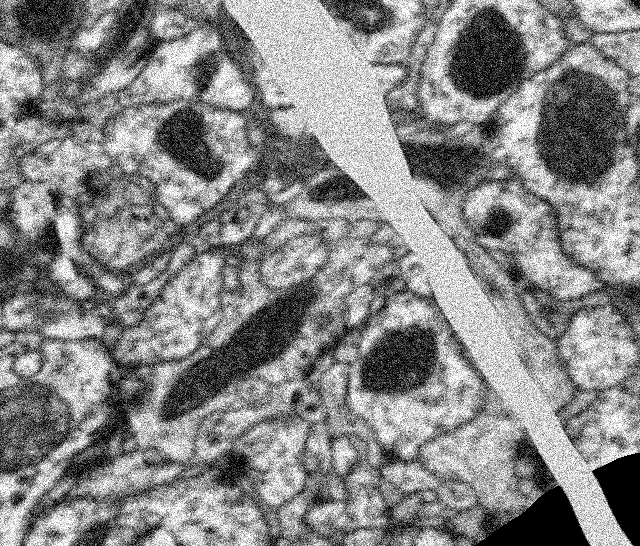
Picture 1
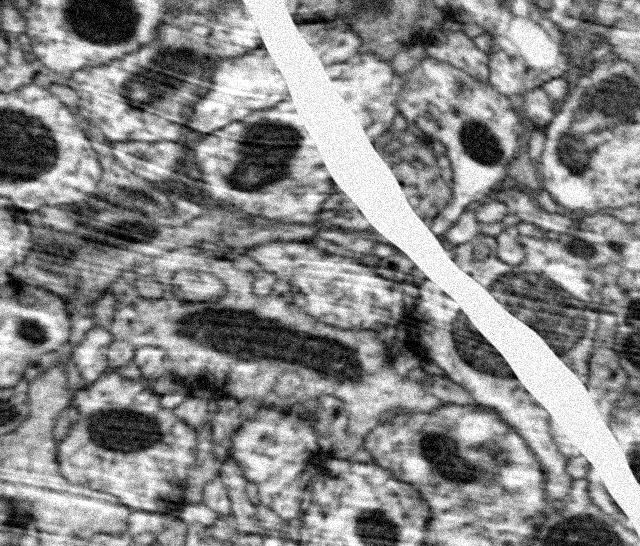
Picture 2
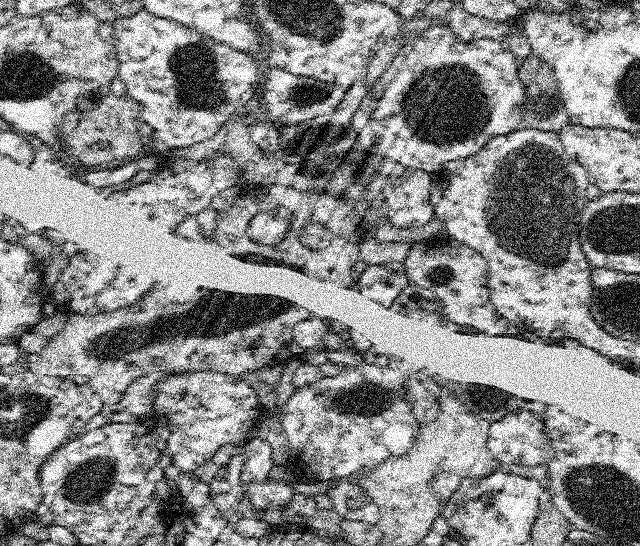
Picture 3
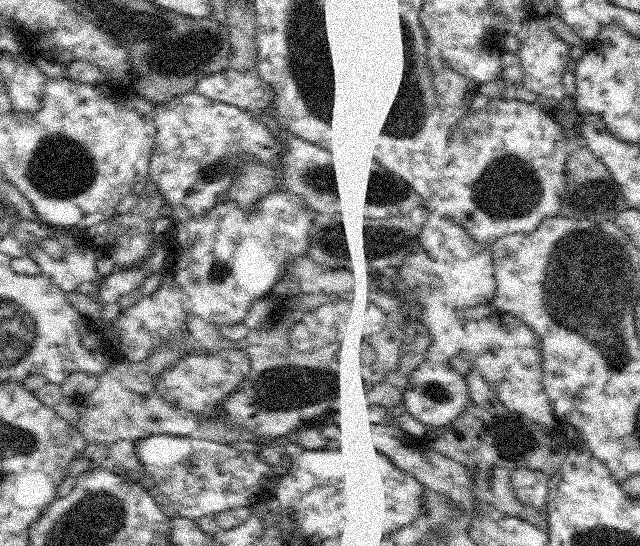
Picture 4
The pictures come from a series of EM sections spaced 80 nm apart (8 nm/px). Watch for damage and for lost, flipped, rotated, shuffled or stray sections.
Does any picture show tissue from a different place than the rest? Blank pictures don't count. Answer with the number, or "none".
none

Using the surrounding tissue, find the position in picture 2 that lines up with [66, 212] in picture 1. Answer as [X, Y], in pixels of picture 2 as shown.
[465, 157]

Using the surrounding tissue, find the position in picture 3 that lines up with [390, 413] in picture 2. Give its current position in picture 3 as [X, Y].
[84, 383]

